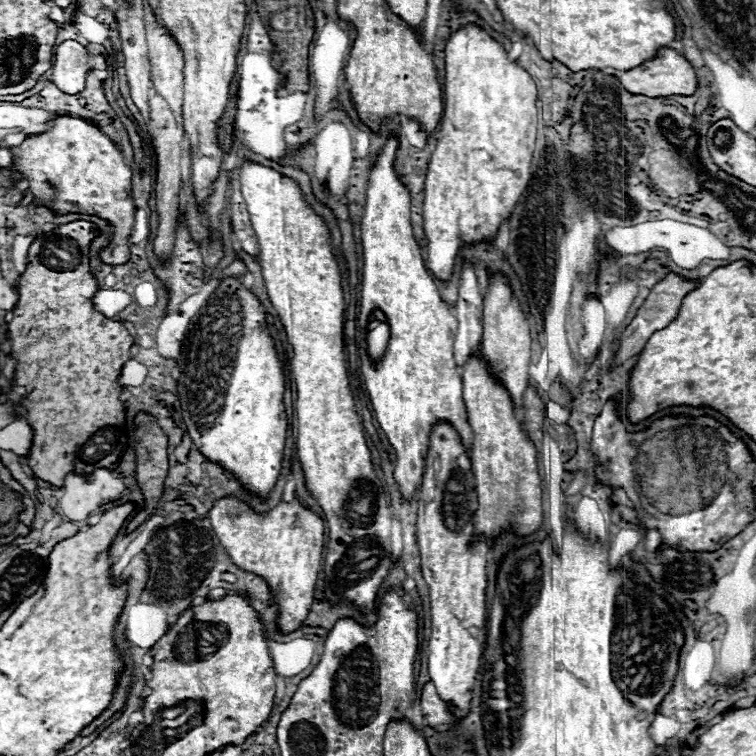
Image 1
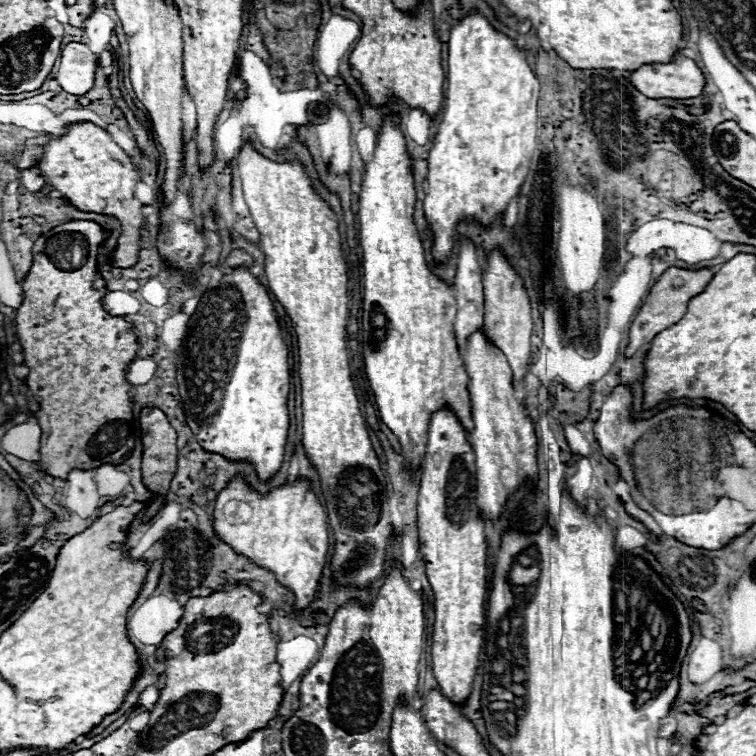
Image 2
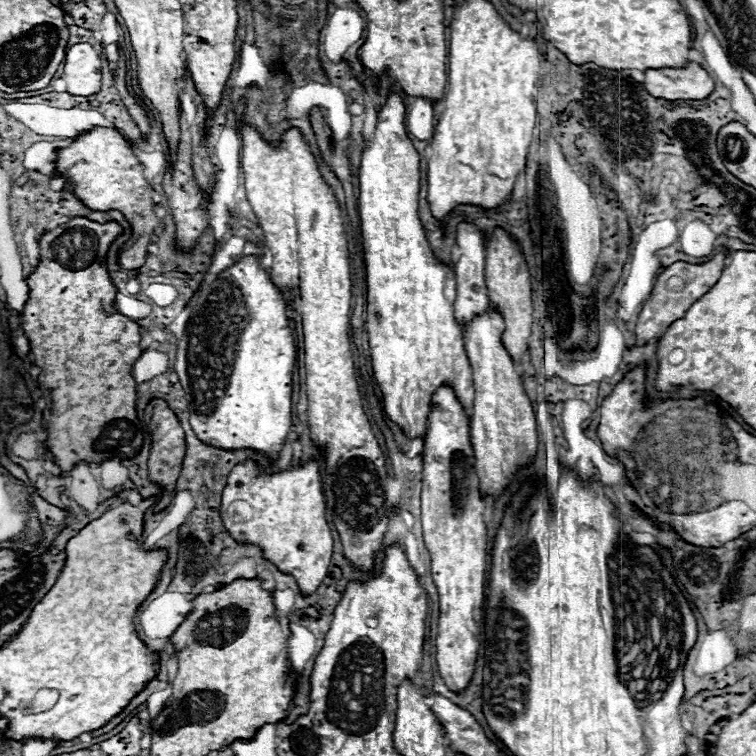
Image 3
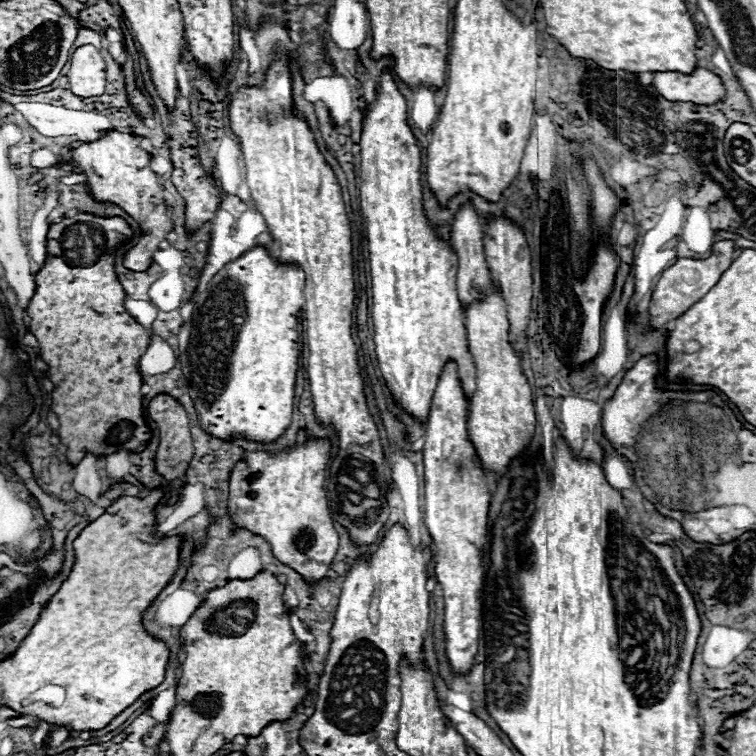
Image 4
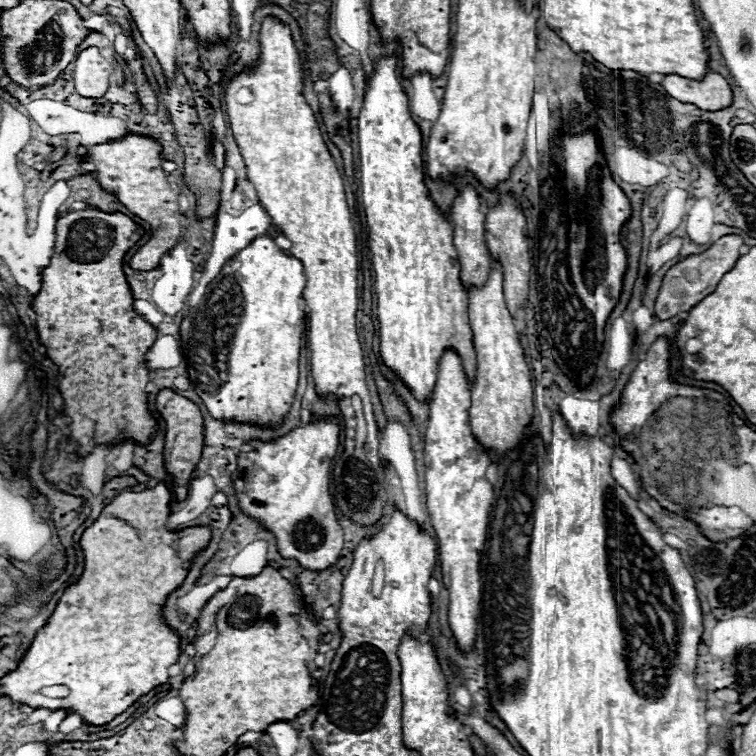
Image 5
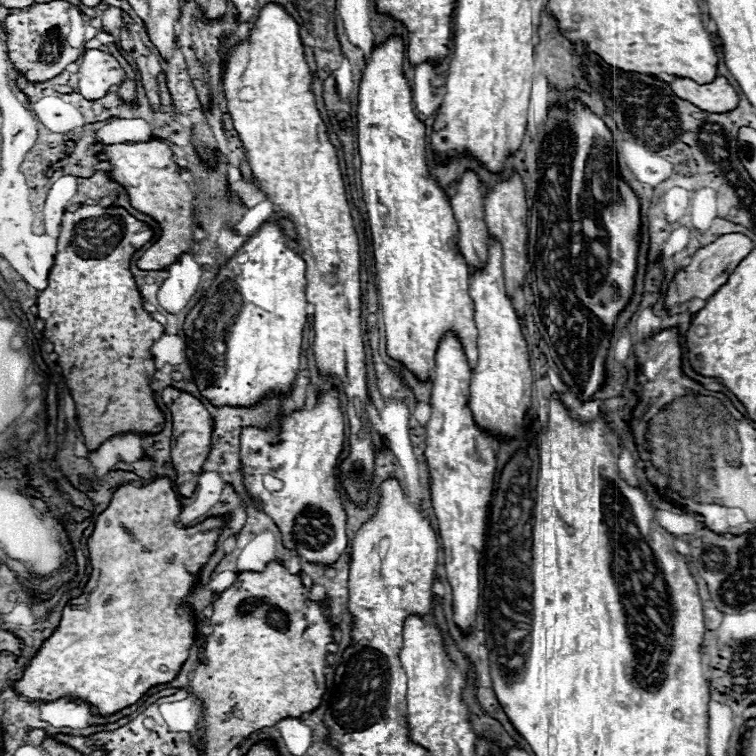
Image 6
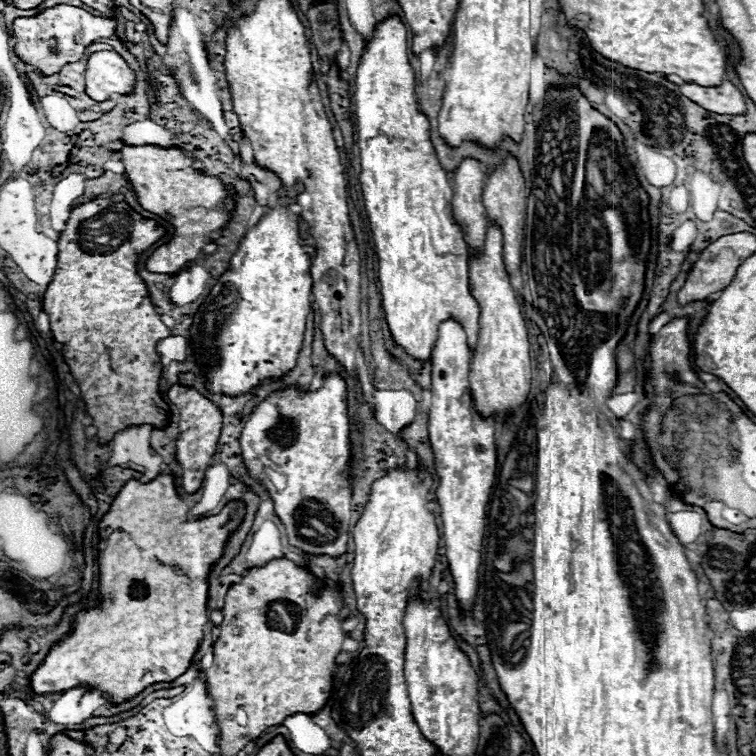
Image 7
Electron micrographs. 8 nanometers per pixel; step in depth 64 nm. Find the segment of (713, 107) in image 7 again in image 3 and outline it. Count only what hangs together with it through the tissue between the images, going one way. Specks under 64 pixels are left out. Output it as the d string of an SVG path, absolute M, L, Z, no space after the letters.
M688 62L684 68L644 70L642 86L650 96L664 100L702 100L714 90L714 80L700 64Z

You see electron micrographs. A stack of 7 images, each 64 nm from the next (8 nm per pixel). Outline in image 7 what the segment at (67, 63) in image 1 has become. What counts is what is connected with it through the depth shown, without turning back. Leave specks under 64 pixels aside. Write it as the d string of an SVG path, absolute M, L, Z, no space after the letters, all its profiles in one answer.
M114 50L94 52L86 62L84 86L92 100L102 102L112 94L130 92L134 86L134 72Z

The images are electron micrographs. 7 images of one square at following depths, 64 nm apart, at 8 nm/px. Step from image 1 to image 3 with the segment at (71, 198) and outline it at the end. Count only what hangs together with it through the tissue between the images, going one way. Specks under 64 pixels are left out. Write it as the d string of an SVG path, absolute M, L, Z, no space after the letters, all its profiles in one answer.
M90 128L82 132L70 146L58 148L54 174L66 180L66 190L70 190L84 206L90 210L118 210L130 224L130 238L118 254L118 264L124 270L136 270L144 264L148 236L154 234L154 226L160 218L152 212L154 202L150 200L150 182L142 176L138 156L126 146L126 138L114 128Z

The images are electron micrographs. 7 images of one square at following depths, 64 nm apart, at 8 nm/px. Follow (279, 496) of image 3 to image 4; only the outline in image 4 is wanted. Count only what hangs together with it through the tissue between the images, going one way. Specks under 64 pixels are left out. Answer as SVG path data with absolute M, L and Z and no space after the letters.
M312 440L300 446L292 446L290 452L246 452L242 460L234 466L228 480L228 516L236 524L236 528L246 528L256 536L262 536L270 548L272 556L296 570L308 584L314 584L326 576L334 554L338 550L340 538L334 530L328 498L324 492L324 470L330 458L330 440Z

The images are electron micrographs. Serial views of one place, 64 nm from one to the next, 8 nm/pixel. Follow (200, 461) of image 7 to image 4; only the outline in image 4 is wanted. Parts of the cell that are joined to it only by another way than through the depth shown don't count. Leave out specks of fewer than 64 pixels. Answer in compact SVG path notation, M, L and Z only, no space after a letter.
M158 394L150 400L150 404L146 408L146 418L148 418L148 422L152 422L158 428L158 436L160 436L158 450L156 450L156 456L154 456L156 474L160 474L172 486L180 488L180 480L184 478L188 462L194 454L192 440L190 440L190 418L188 418L186 410L166 394Z

